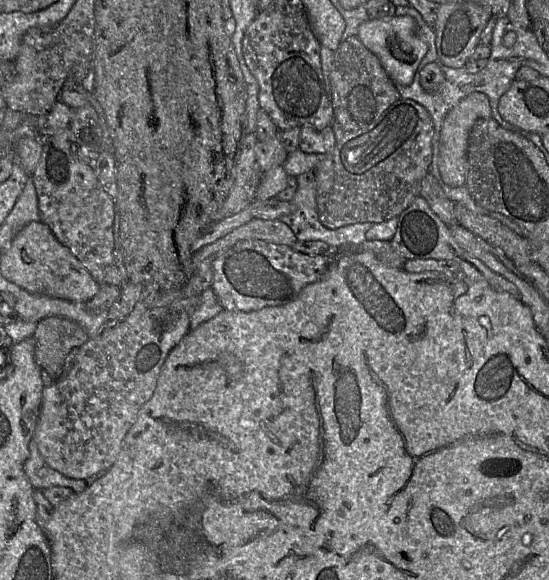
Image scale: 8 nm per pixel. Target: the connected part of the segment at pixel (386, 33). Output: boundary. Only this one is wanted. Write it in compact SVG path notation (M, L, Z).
M411 16L369 19L359 26L357 38L378 58L392 81L402 86L412 84L416 70L427 54L425 37L421 35L416 20Z

